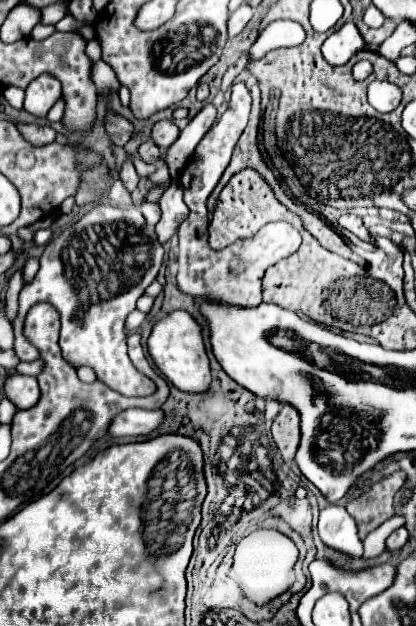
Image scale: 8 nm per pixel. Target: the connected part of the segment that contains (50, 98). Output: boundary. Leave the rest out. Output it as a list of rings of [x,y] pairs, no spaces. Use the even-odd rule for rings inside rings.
[[[41,74],[25,88],[25,110],[33,116],[47,116],[61,96],[61,84],[51,74]]]

